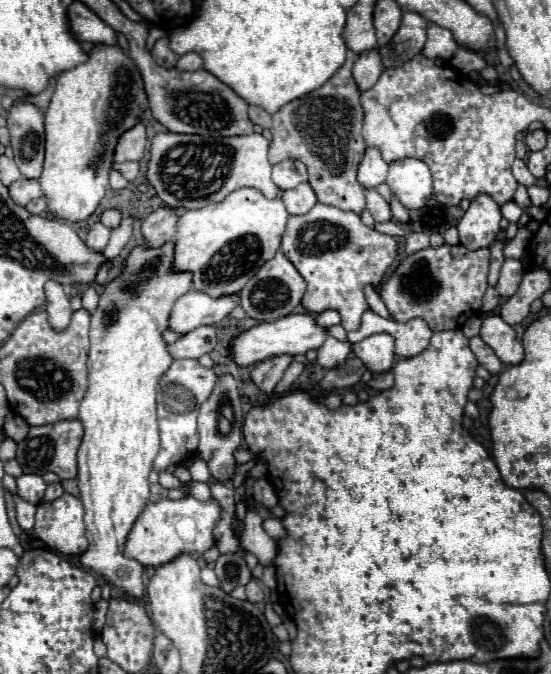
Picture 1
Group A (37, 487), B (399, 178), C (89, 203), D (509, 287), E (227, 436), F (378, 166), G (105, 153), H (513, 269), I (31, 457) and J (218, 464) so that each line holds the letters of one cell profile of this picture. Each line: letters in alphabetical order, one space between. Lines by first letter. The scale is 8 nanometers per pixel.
A
B
C G
D H
E J
F
I

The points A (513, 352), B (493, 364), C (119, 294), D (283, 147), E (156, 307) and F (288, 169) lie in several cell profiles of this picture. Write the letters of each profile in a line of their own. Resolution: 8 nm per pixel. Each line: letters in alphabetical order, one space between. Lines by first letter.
A
B
C E
D
F

